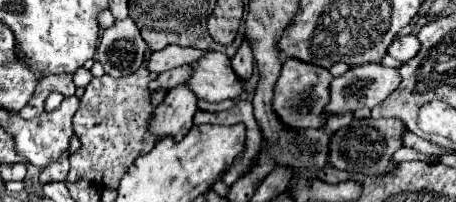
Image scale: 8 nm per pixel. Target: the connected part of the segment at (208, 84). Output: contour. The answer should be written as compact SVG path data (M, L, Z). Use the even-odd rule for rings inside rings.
M207 52L189 66L193 74L185 86L201 100L233 100L245 92L245 84L233 74L231 60L221 52Z

